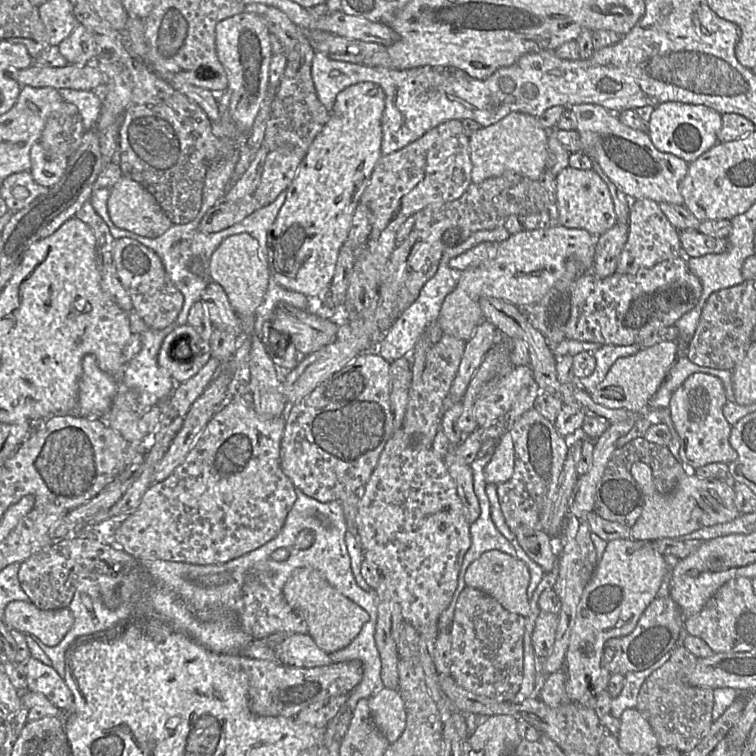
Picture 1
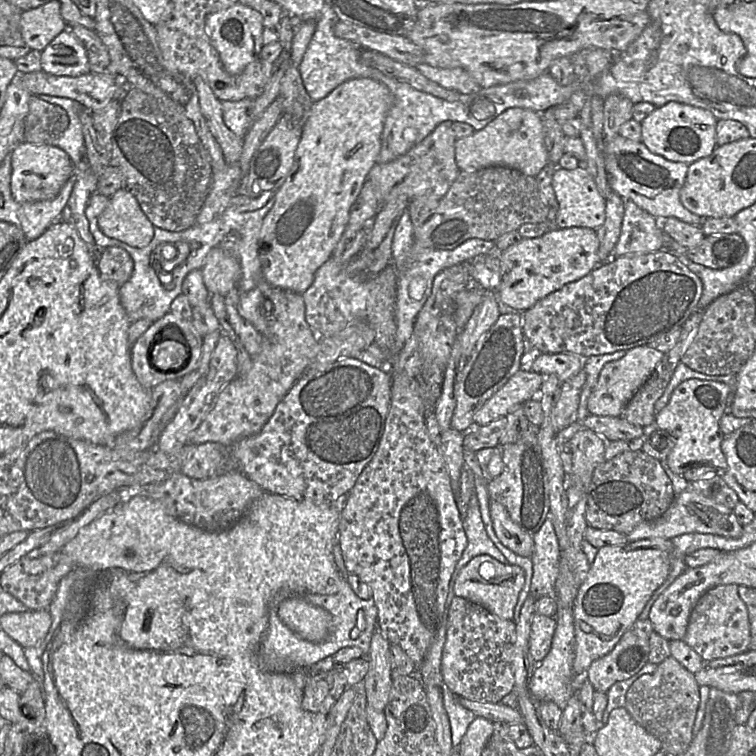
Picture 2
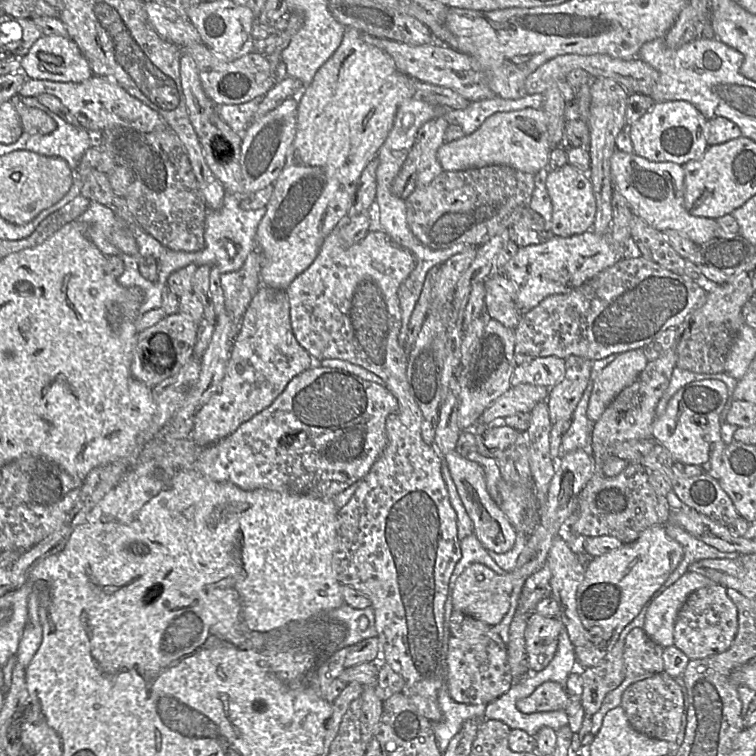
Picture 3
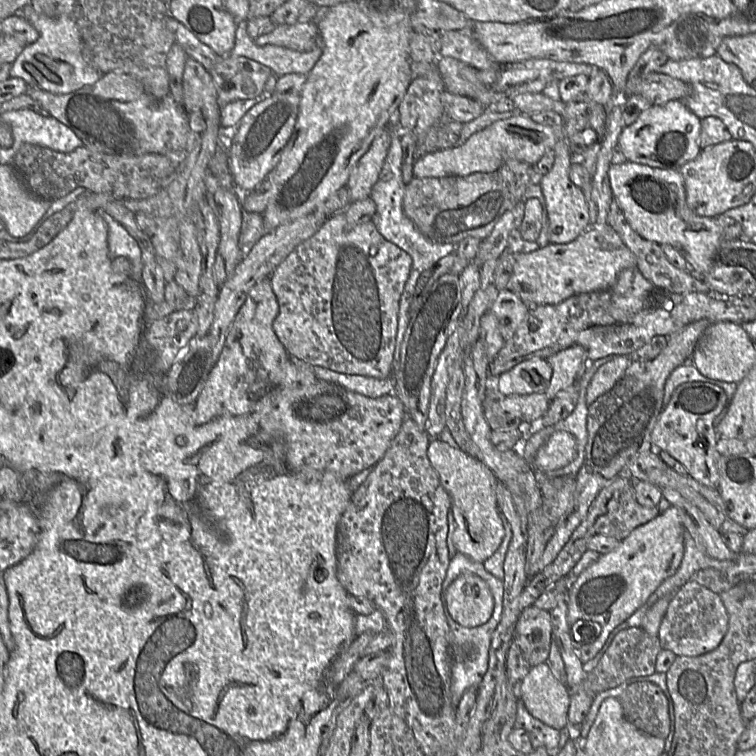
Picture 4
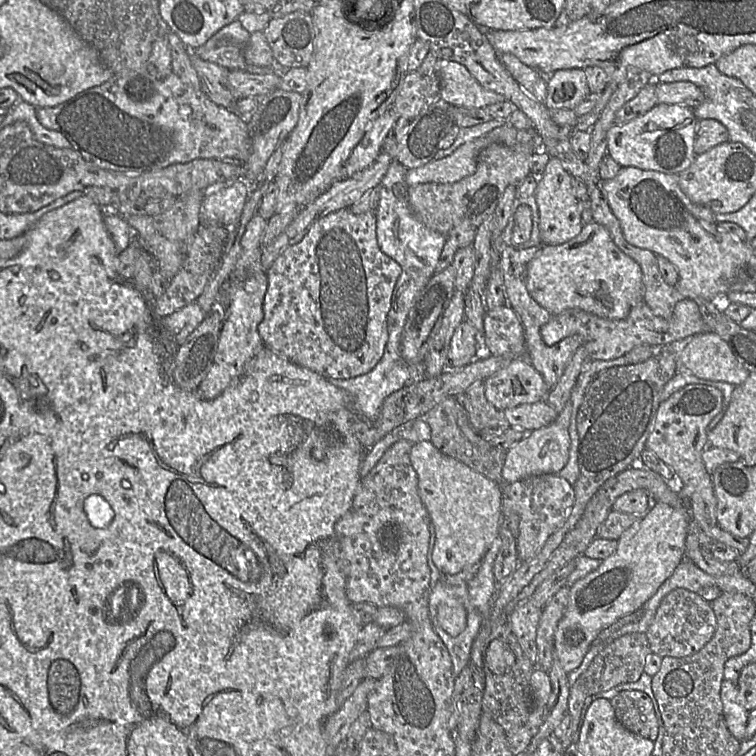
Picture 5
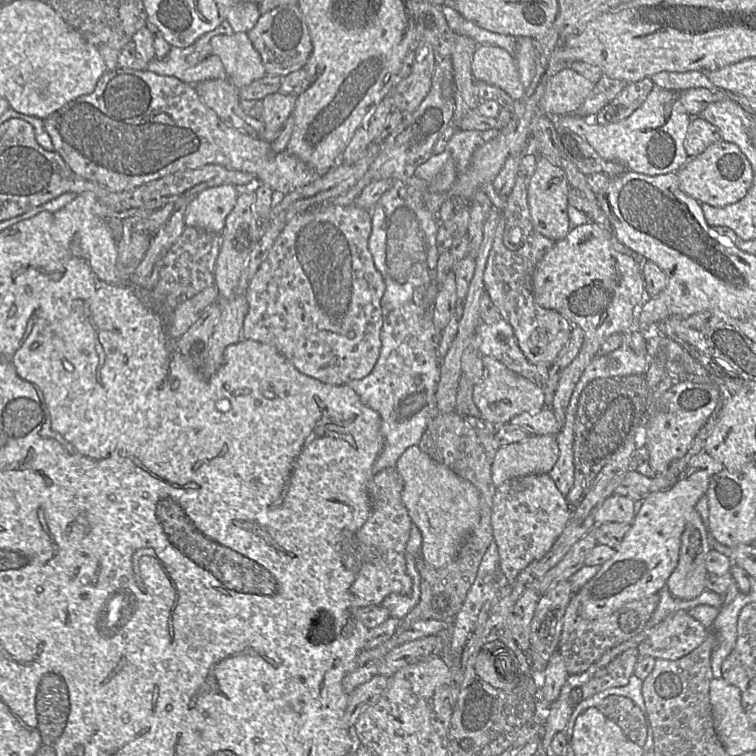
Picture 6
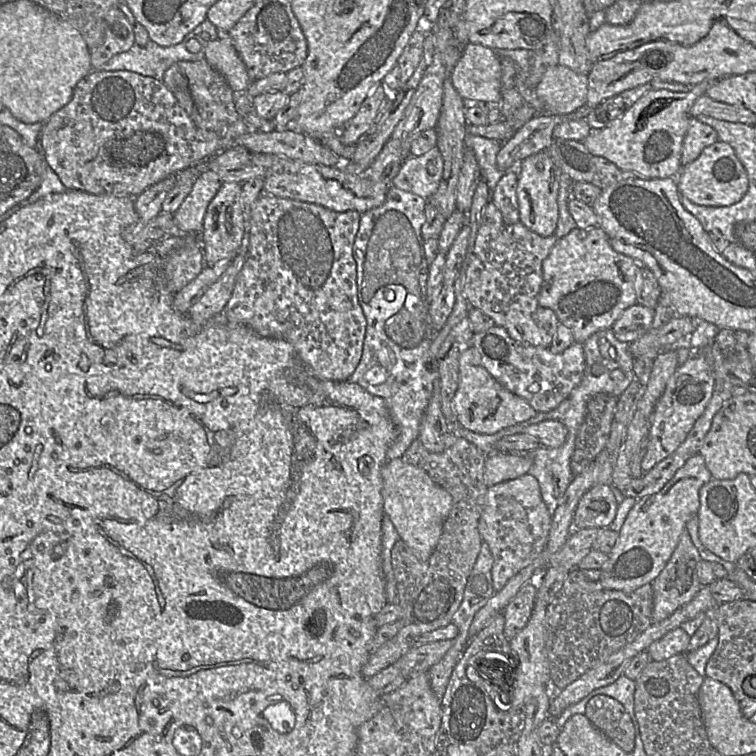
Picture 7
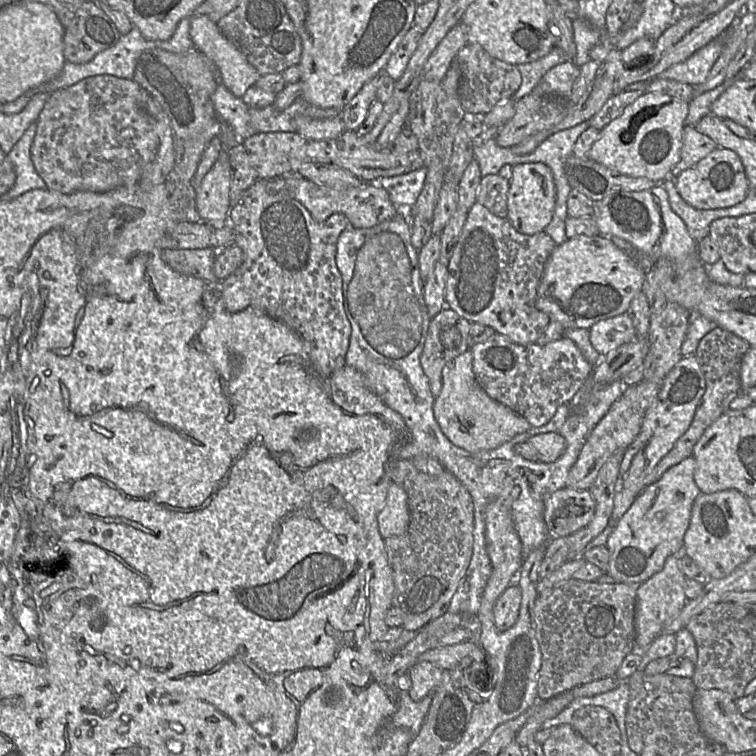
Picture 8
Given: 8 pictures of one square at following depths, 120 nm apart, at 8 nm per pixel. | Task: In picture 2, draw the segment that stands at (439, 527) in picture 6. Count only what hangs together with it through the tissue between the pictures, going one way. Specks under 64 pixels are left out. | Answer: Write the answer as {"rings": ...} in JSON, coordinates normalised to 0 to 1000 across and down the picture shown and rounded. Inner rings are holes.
{"rings":[[[648,660],[647,675],[660,716],[684,734],[702,738],[708,724],[705,708],[681,693],[661,665]]]}

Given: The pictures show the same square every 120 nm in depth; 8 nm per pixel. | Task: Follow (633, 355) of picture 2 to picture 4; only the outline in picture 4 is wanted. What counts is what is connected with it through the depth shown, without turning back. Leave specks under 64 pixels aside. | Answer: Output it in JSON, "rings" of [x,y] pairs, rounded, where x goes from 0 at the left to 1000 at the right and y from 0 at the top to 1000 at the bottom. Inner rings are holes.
{"rings":[[[817,470],[796,483],[778,509],[775,534],[779,537],[790,526],[807,517],[824,500],[835,479],[836,476],[831,470]]]}

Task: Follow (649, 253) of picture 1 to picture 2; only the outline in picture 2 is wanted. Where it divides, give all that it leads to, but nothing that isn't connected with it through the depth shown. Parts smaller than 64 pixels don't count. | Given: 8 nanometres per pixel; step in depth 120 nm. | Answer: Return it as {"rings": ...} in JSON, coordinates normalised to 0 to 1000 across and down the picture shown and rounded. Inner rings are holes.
{"rings":[[[827,265],[821,308],[811,339],[844,339],[882,331],[884,313],[872,292],[839,267]]]}

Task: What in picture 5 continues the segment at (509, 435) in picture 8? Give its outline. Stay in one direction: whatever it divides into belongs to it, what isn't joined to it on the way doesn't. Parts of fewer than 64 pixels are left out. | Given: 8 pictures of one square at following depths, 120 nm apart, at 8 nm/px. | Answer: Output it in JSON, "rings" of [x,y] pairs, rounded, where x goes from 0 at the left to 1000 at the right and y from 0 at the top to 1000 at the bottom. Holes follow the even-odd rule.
{"rings":[[[697,471],[675,475],[665,487],[640,503],[640,511],[643,528],[664,544],[722,529],[726,517],[718,499]]]}

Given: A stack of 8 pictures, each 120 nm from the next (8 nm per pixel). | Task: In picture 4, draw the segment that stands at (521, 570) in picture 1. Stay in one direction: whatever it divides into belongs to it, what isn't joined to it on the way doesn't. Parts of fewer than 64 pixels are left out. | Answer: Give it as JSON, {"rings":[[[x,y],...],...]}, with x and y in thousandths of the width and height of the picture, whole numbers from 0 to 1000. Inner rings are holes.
{"rings":[[[620,757],[594,774],[587,792],[594,813],[612,829],[642,825],[653,806],[653,791],[643,769]]]}

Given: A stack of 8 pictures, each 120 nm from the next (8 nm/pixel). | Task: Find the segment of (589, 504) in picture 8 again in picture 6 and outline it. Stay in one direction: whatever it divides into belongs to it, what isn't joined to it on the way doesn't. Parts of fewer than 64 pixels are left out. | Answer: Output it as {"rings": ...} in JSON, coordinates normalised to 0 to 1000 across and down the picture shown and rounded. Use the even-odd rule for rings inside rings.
{"rings":[[[811,653],[802,659],[786,679],[787,693],[796,694],[807,690],[835,693],[845,668],[832,657]]]}

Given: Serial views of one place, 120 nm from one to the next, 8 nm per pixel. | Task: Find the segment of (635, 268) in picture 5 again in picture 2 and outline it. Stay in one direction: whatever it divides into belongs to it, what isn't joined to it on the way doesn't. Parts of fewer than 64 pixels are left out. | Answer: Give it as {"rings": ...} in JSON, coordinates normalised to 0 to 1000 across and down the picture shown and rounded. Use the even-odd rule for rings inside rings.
{"rings":[[[737,302],[710,315],[690,315],[661,335],[663,374],[656,385],[624,377],[601,392],[601,423],[606,440],[615,433],[627,409],[646,392],[653,392],[668,407],[667,411],[694,413],[721,392],[771,368],[798,348],[791,340],[791,329],[788,304],[779,302]]]}

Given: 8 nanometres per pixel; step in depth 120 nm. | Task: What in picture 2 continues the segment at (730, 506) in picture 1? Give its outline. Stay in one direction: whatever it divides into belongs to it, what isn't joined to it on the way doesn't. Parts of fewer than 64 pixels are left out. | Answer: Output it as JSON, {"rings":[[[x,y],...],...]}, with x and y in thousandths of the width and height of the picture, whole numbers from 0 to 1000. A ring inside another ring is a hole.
{"rings":[[[910,644],[893,657],[876,683],[862,689],[847,692],[829,708],[829,713],[831,717],[858,712],[888,714],[894,709],[909,705],[944,706],[962,712],[976,712],[983,705],[983,696],[976,690],[970,673],[952,668]]]}

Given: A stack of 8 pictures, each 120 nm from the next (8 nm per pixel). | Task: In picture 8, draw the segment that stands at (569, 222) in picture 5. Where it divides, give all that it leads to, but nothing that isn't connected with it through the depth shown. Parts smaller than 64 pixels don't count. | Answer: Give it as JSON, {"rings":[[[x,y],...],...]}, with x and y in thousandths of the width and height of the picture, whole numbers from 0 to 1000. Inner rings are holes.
{"rings":[[[716,214],[685,216],[679,220],[671,259],[671,290],[688,308],[718,307],[728,295],[735,267],[734,242],[728,222]]]}

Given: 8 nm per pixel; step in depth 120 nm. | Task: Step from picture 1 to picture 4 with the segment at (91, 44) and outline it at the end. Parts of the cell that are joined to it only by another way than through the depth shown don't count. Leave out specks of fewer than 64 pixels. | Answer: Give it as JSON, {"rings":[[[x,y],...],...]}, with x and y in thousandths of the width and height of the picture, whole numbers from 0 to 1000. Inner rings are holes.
{"rings":[[[41,5],[33,7],[24,19],[46,36],[52,50],[33,61],[15,83],[13,102],[26,102],[37,114],[71,124],[90,124],[124,111],[136,101],[138,97],[118,79],[104,38],[94,25],[63,22],[49,16]]]}

